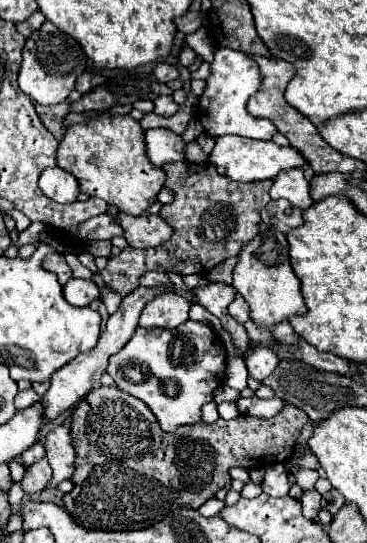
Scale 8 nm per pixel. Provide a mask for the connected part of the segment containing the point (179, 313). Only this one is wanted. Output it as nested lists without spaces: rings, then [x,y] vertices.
[[[163,292],[155,296],[151,302],[145,304],[139,326],[143,328],[177,328],[189,318],[189,302],[175,294],[175,292]]]

